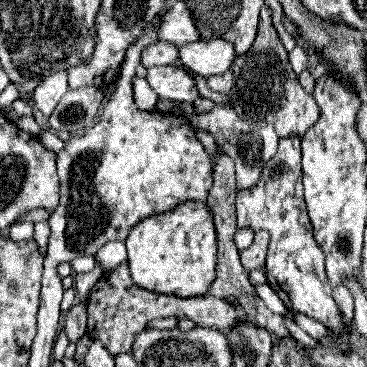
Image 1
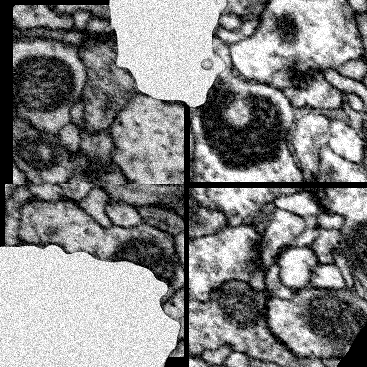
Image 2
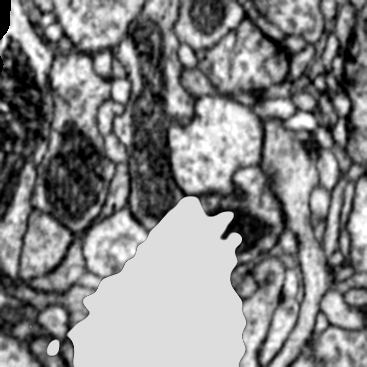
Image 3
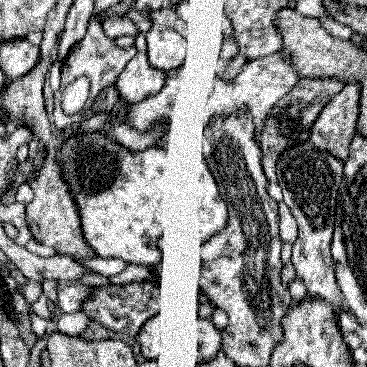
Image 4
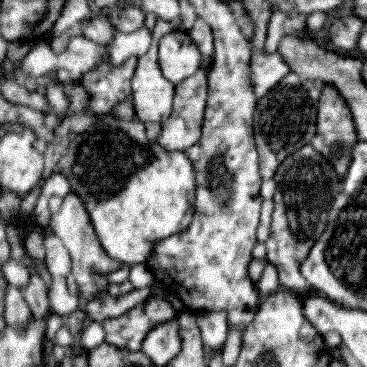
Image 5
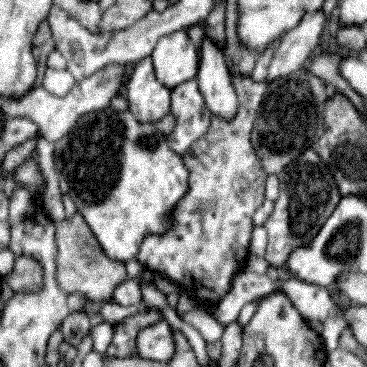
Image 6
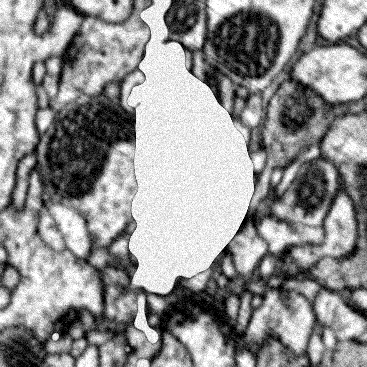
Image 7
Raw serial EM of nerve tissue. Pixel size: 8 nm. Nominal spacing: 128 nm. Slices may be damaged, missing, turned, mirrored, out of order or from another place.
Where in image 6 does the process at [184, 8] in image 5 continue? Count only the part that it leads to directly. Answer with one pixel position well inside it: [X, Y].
[196, 33]

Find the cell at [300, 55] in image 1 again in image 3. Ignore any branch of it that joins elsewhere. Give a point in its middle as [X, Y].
[54, 321]

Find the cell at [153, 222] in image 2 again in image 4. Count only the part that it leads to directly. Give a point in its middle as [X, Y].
[289, 125]

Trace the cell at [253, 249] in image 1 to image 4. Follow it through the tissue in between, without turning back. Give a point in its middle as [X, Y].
[289, 230]

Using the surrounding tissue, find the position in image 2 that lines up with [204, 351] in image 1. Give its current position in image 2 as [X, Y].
[39, 114]

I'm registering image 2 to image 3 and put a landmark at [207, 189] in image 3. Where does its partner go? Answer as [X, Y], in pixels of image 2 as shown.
[202, 165]

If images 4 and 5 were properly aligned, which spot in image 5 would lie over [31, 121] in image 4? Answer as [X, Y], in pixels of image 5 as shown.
[47, 118]

